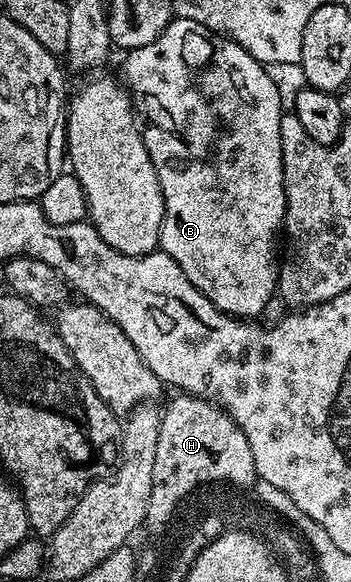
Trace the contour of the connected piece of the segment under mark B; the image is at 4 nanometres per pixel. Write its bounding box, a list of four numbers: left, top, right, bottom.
[123,17,286,319]

